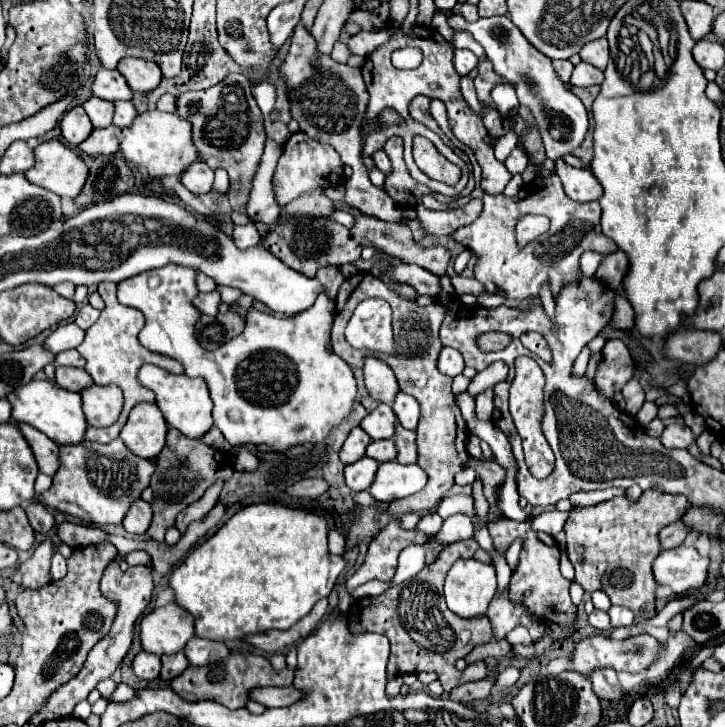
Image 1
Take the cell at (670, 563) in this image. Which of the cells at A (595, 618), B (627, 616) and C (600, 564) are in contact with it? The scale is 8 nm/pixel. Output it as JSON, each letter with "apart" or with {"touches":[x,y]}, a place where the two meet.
{"A":"apart","B":"apart","C":{"touches":[652,568]}}

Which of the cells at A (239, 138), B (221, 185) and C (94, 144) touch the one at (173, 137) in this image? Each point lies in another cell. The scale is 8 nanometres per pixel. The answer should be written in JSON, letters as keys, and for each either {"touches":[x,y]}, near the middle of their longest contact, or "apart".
{"A":{"touches":[191,132]},"B":"apart","C":{"touches":[120,140]}}

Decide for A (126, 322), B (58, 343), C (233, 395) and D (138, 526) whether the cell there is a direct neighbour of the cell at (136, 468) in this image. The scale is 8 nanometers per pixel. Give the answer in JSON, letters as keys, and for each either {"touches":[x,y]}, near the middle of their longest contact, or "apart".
{"A":{"touches":[101,443]},"B":"apart","C":"apart","D":{"touches":[129,509]}}

